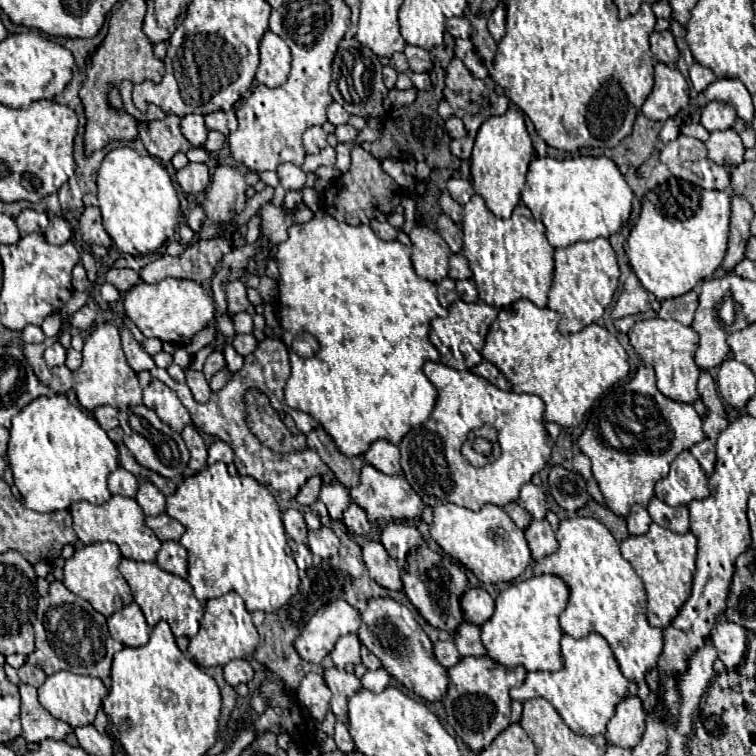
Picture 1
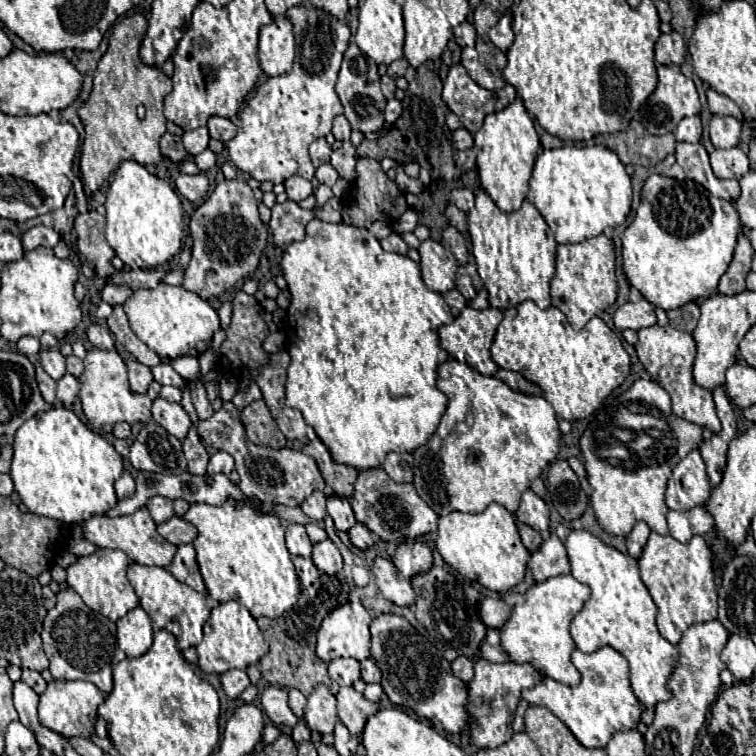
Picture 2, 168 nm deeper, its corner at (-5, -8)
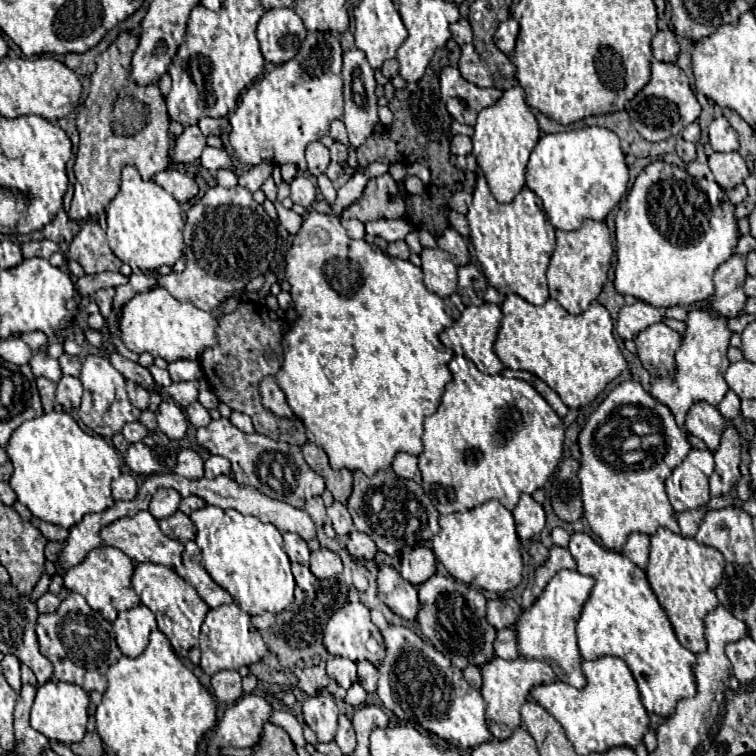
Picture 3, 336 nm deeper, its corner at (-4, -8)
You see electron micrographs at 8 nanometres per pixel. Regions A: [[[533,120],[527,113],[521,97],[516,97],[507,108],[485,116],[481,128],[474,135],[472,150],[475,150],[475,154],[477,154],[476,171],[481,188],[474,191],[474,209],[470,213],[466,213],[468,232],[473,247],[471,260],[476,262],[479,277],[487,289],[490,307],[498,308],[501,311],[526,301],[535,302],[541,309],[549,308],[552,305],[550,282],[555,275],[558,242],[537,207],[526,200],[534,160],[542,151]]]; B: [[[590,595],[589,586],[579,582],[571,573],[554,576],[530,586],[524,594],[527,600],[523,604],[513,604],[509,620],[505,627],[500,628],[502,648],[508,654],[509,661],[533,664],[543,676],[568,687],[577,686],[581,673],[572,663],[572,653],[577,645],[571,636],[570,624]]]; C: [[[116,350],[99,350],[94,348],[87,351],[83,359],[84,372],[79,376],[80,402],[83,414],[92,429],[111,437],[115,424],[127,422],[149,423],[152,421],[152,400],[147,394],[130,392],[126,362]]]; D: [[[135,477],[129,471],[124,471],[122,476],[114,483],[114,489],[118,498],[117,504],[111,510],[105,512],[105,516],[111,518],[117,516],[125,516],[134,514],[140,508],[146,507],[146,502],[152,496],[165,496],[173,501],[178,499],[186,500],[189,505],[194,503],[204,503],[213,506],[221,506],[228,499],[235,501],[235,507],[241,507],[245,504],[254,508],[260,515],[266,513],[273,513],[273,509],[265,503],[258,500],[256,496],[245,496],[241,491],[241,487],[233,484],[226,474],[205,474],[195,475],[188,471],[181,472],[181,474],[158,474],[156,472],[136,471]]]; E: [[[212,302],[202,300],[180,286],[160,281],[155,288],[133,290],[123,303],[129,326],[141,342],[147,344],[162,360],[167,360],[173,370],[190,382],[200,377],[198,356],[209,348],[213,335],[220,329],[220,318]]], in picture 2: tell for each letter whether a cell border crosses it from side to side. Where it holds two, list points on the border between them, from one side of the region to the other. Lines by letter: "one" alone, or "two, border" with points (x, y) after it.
A: two, border (481, 188), (486, 191), (492, 201), (502, 211), (516, 209), (525, 198)
B: one
C: one
D: two, border (134, 477), (135, 490), (129, 497), (122, 497), (118, 500)
E: two, border (197, 357), (181, 355), (169, 362)

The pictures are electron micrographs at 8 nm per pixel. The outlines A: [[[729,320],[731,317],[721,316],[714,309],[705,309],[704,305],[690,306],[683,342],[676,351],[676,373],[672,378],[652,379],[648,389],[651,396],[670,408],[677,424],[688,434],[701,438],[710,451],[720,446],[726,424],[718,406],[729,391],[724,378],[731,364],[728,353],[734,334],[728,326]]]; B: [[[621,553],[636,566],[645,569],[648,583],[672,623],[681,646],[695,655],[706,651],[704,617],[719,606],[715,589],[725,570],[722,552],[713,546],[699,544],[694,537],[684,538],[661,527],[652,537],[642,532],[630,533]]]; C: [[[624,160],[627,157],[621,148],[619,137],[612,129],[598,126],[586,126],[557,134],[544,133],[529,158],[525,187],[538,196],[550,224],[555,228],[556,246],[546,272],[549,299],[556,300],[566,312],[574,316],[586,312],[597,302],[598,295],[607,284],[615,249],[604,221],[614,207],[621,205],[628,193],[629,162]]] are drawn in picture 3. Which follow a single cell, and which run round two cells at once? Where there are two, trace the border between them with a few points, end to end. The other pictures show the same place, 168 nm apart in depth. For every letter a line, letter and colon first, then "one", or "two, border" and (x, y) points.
A: two, border (717, 407), (705, 400), (697, 401), (685, 413), (684, 429)
B: two, border (650, 536), (648, 552), (645, 568)
C: two, border (603, 222), (586, 219), (579, 228), (573, 231), (555, 230)

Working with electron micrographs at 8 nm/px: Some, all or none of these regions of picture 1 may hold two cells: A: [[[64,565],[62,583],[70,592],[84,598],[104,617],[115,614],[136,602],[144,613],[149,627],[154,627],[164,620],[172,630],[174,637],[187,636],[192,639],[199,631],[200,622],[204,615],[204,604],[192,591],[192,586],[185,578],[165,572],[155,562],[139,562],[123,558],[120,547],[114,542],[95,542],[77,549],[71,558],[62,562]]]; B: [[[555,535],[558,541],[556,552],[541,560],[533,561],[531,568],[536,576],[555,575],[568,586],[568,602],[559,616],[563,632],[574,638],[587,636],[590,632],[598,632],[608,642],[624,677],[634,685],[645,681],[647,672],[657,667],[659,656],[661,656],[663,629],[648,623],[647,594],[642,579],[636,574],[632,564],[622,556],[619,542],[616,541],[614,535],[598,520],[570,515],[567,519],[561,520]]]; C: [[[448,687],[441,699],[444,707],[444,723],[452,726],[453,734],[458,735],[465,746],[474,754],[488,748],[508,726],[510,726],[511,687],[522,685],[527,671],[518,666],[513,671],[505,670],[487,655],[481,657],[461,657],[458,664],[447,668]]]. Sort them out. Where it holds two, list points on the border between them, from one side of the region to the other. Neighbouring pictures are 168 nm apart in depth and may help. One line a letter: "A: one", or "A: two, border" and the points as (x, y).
A: two, border (123, 558), (117, 565), (117, 570), (124, 578), (133, 600)
B: one
C: one

